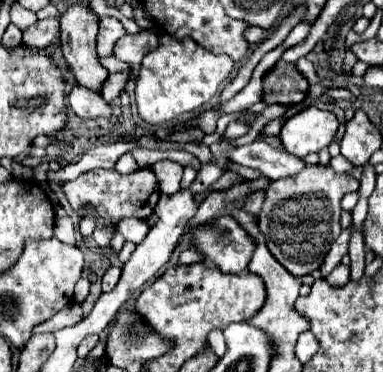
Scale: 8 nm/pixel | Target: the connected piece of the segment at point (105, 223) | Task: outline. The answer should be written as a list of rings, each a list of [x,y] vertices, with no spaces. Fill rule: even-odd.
[[[93,169],[93,171],[87,171],[87,173],[79,175],[73,181],[61,183],[61,191],[65,193],[67,201],[71,203],[71,207],[75,211],[85,203],[91,203],[95,207],[97,227],[93,231],[93,239],[97,241],[99,247],[109,245],[111,235],[115,233],[115,225],[123,217],[145,219],[145,217],[149,217],[153,213],[153,207],[155,207],[155,203],[159,199],[157,179],[155,179],[155,173],[151,169],[137,169],[137,171],[129,173],[129,175],[121,175],[115,169]]]

